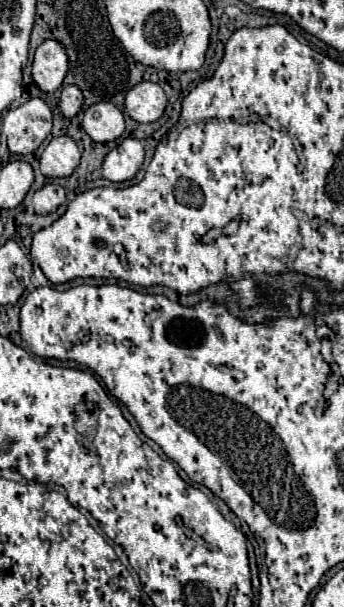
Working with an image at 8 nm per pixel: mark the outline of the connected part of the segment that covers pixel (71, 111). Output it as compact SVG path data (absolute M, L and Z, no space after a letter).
M71 84L71 86L65 86L61 90L61 100L59 100L59 106L61 106L61 112L67 116L67 118L73 118L79 110L81 110L81 104L83 104L83 94L81 90Z

